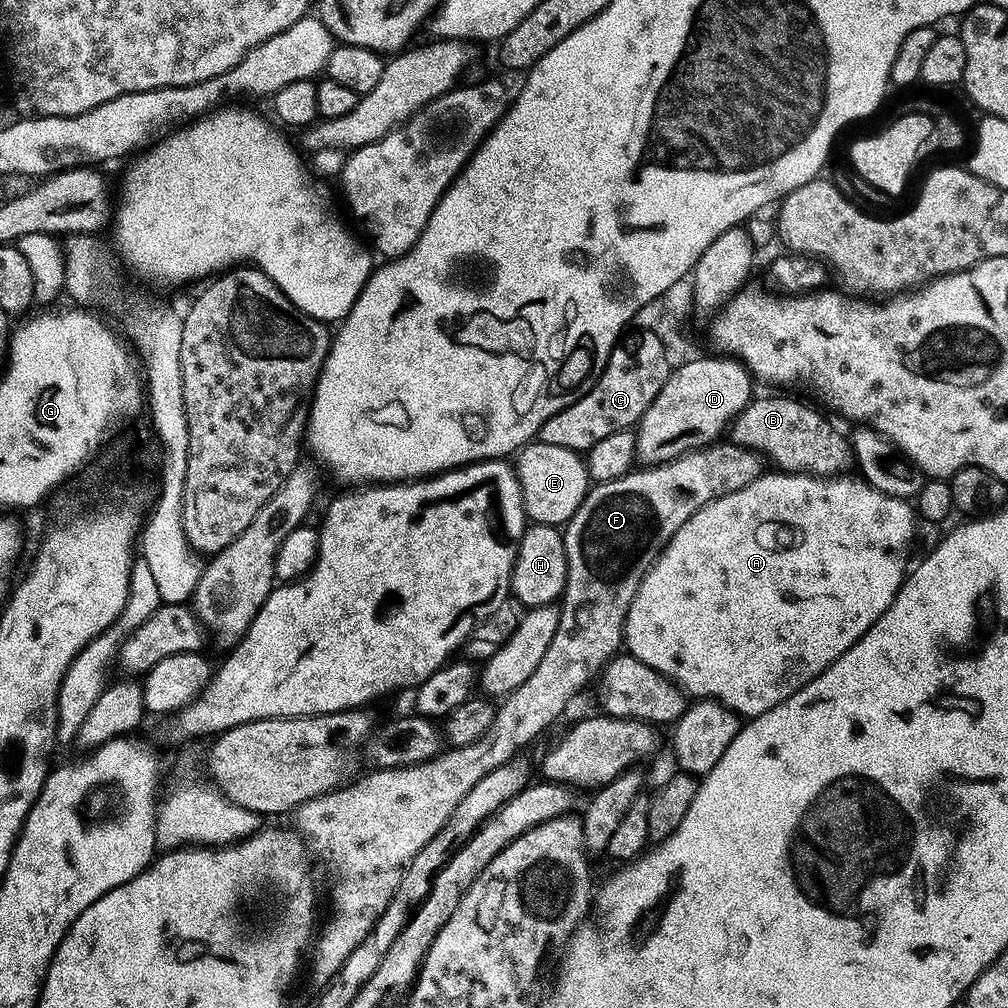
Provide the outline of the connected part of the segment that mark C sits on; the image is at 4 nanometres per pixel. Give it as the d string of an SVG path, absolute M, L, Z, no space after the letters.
M655 330L632 331L625 331L612 347L610 358L594 386L590 386L590 390L586 390L582 398L578 398L558 414L546 418L538 433L539 443L562 446L566 450L584 454L609 434L635 429L642 414L646 414L650 402L658 398L658 390L662 390L670 367L663 340Z

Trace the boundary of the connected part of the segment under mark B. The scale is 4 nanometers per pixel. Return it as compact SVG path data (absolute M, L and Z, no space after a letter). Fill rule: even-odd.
M790 394L776 395L780 396L757 395L735 416L730 425L731 443L760 453L773 469L781 472L825 478L847 473L854 464L851 443L832 429L825 413L799 404Z

